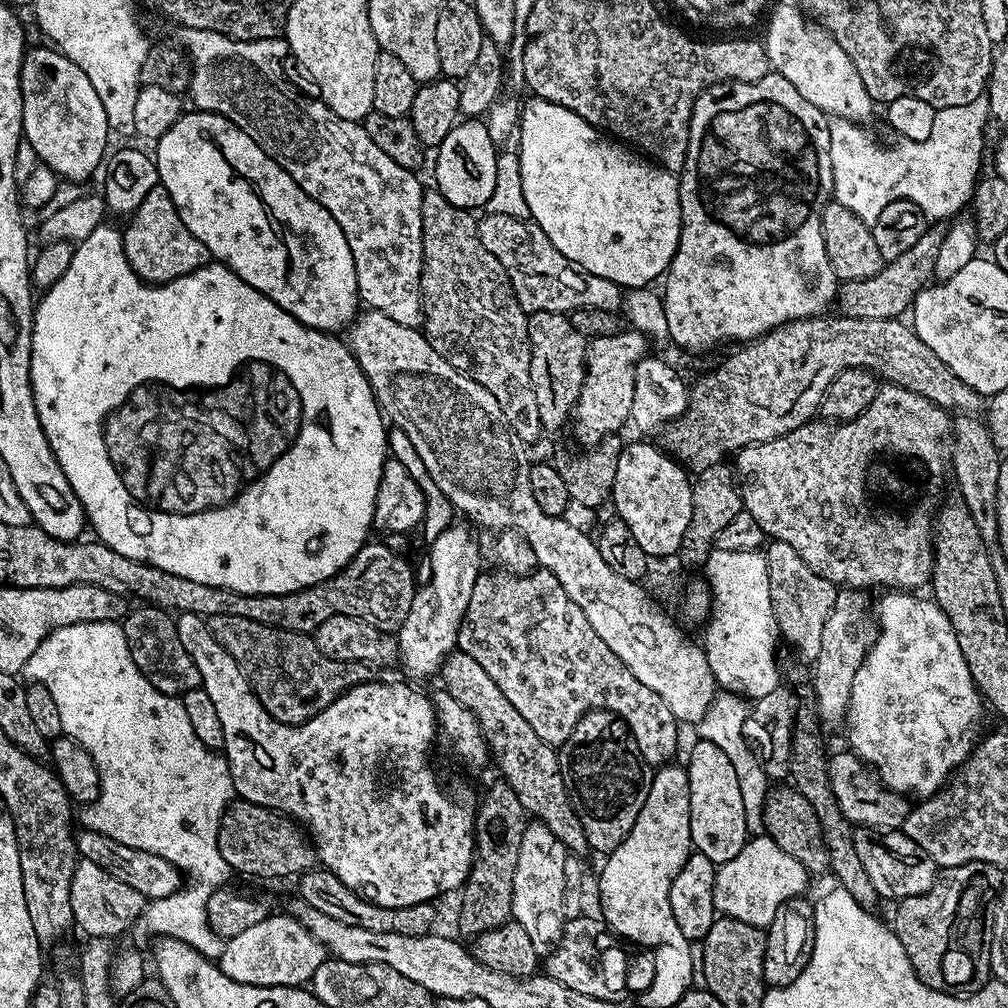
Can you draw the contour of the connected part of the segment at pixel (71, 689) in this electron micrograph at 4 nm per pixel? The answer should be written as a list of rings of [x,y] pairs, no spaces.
[[[117,621],[78,622],[70,626],[55,628],[40,643],[38,650],[34,650],[34,654],[30,654],[30,658],[24,663],[23,675],[25,677],[29,676],[27,679],[31,683],[41,684],[50,690],[50,695],[57,702],[58,711],[61,714],[62,726],[64,727],[63,735],[68,736],[72,740],[77,740],[90,754],[90,758],[94,758],[96,769],[100,771],[100,793],[94,803],[87,805],[83,809],[83,827],[89,832],[106,834],[106,838],[114,838],[114,842],[122,842],[122,846],[130,846],[134,850],[146,850],[150,854],[158,854],[158,858],[166,858],[166,862],[170,862],[174,867],[179,868],[186,877],[186,883],[179,892],[166,898],[149,900],[145,903],[144,912],[136,919],[134,925],[134,933],[136,932],[137,938],[140,940],[150,939],[149,941],[151,941],[153,938],[169,936],[178,942],[186,942],[186,946],[191,951],[201,952],[203,956],[209,958],[219,958],[224,949],[225,941],[221,940],[218,934],[214,934],[214,930],[210,930],[208,919],[206,918],[206,902],[210,902],[210,894],[214,894],[217,888],[225,887],[225,884],[229,881],[227,878],[228,876],[230,877],[230,869],[226,858],[222,858],[222,850],[218,850],[218,826],[220,825],[220,819],[234,799],[232,771],[228,768],[227,759],[219,751],[207,748],[198,738],[198,734],[194,734],[194,730],[190,726],[190,718],[186,714],[186,706],[183,699],[178,696],[162,694],[162,690],[158,690],[145,678],[142,670],[138,670],[138,666],[130,654],[130,646],[128,645],[124,629]]]

